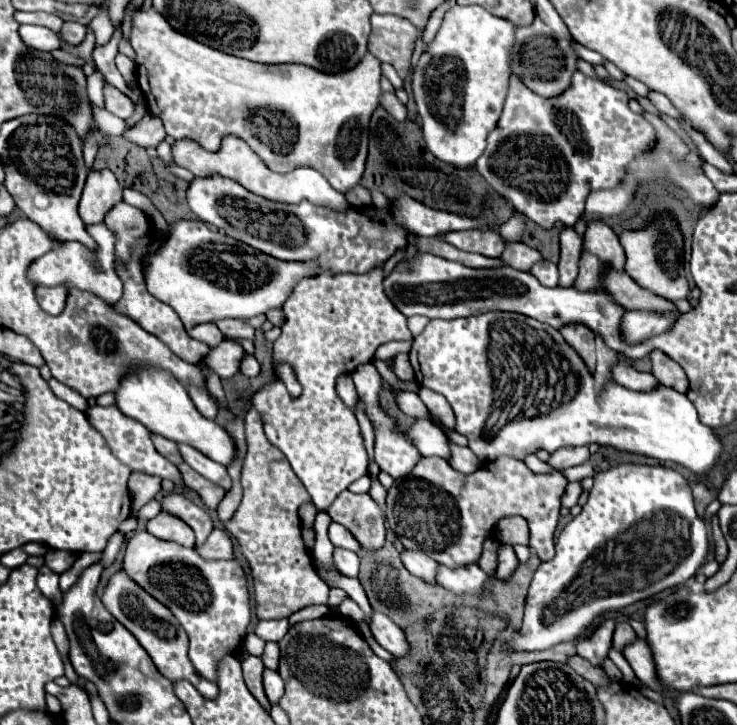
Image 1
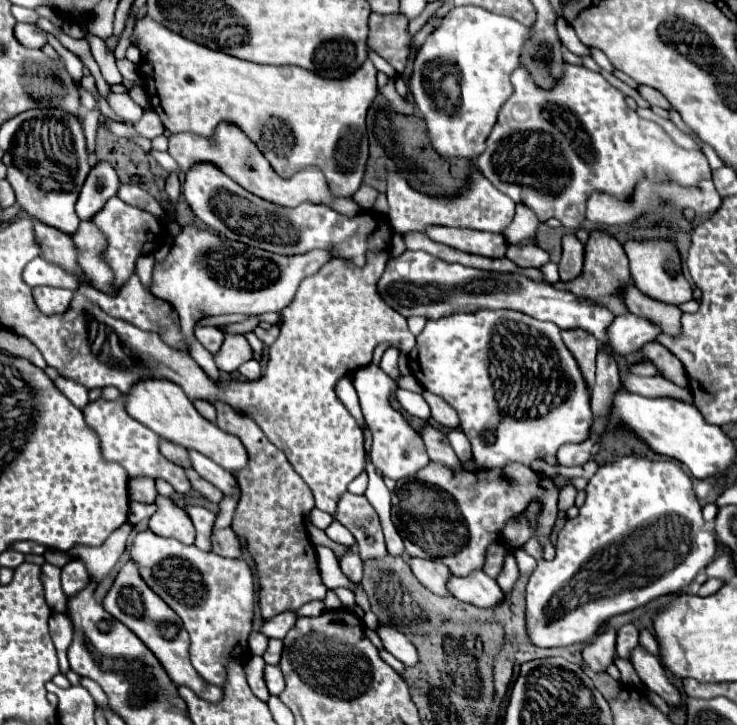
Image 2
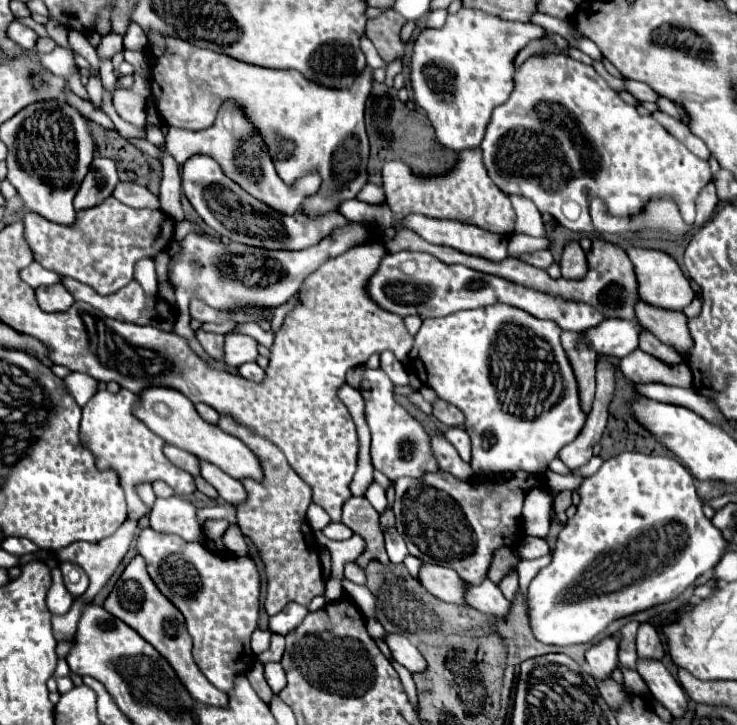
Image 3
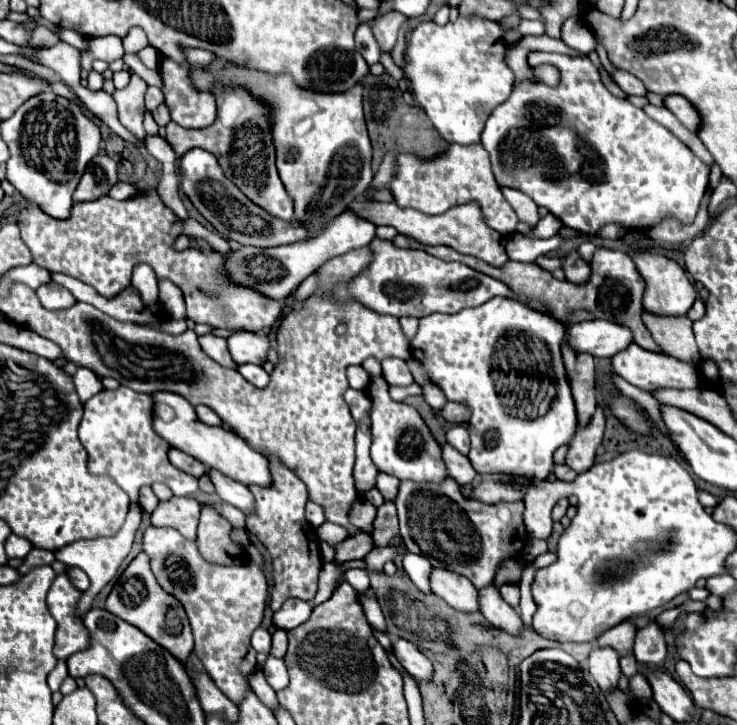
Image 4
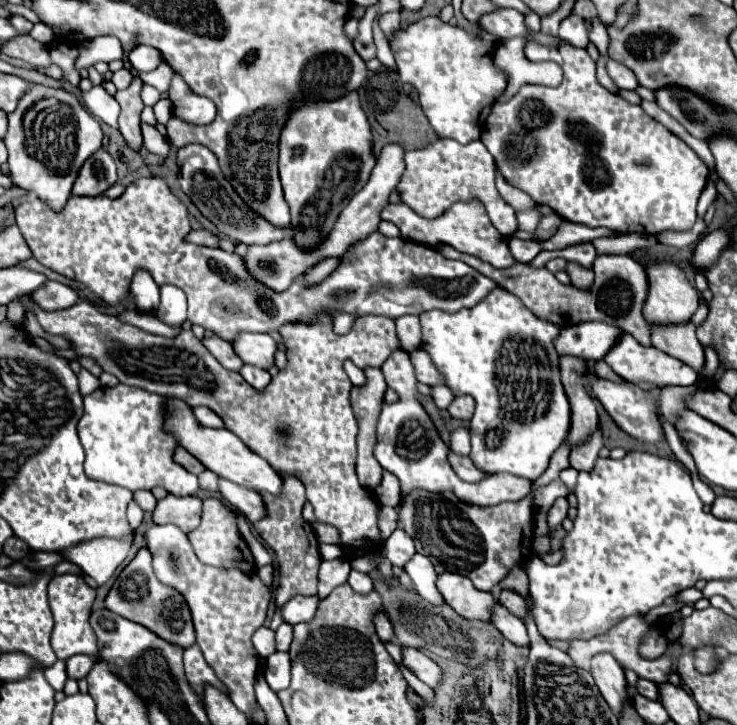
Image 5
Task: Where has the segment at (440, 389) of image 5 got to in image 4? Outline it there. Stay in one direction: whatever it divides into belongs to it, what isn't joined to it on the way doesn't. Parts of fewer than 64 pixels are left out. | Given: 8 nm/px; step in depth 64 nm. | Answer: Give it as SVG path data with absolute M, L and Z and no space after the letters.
M424 384L424 386L422 386L422 396L426 398L426 402L428 402L434 410L438 410L440 406L444 406L444 402L446 402L444 392L442 392L438 386L434 386L434 384Z

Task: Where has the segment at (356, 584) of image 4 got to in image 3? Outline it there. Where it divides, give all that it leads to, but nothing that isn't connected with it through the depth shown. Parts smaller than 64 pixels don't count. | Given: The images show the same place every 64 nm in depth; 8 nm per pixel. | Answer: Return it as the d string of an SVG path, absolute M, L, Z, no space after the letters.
M348 562L344 566L344 576L348 580L352 580L354 584L366 584L366 576L364 576L364 570L356 564L356 562Z

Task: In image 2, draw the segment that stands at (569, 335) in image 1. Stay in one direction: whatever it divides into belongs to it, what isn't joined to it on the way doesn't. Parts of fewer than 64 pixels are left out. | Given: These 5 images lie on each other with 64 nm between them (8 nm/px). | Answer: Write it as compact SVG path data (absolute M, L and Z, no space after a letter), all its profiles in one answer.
M580 328L574 330L562 330L562 340L568 346L568 350L576 356L580 370L584 372L584 378L588 380L588 388L592 388L594 380L594 368L596 368L596 352L598 352L598 340Z

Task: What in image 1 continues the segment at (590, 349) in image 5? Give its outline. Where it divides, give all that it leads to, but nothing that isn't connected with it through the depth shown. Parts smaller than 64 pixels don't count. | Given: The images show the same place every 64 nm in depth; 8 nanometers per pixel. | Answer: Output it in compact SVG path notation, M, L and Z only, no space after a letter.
M630 310L626 312L622 320L622 334L628 342L640 342L646 338L652 338L656 334L662 334L674 326L674 322L680 318L678 312L644 312L644 310Z

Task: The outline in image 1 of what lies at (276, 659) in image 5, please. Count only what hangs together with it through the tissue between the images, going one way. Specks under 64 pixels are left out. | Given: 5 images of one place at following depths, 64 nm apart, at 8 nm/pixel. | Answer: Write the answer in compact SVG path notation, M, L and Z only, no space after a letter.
M264 670L264 692L270 704L278 704L282 694L284 694L284 682L278 672L268 672Z

